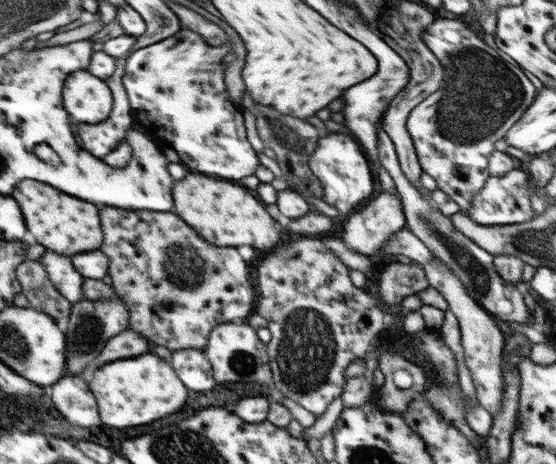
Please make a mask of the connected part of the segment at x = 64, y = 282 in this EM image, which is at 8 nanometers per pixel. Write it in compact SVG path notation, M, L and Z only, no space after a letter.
M47 250L41 257L52 284L72 304L87 299L85 292L86 278L75 269L74 262L69 256L61 256L57 252Z

